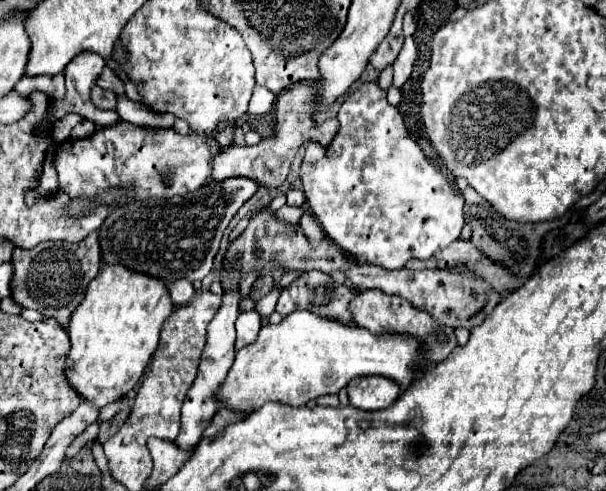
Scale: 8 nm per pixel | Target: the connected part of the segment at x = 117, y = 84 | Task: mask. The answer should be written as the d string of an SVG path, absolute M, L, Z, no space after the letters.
M107 66L103 72L101 72L101 76L97 78L97 86L101 86L103 90L111 90L111 92L115 92L117 96L121 96L121 98L127 98L125 96L125 82Z

